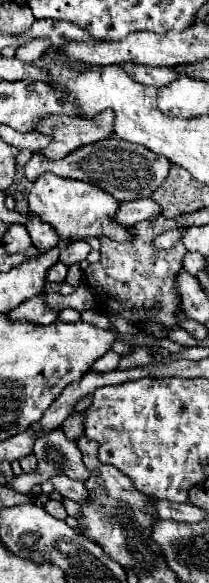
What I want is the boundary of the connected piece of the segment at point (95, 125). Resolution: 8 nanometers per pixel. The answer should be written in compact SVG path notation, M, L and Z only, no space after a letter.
M106 109L92 119L68 117L68 115L44 117L36 123L36 131L50 135L52 141L48 149L40 149L38 153L44 155L46 159L66 157L68 153L72 153L74 149L86 143L94 143L94 141L100 141L112 135L114 131L112 125L114 125L112 109Z

